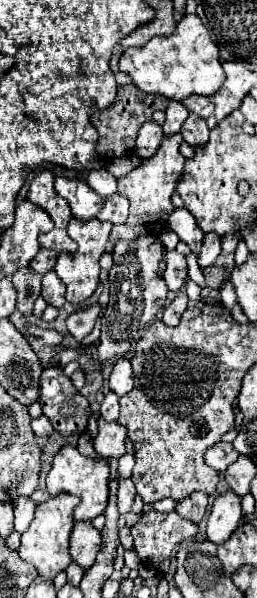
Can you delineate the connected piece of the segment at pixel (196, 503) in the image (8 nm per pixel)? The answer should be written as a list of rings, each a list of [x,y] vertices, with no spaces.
[[[192,493],[184,501],[176,503],[174,511],[180,517],[184,517],[184,519],[188,519],[188,521],[192,521],[192,523],[198,525],[202,521],[204,513],[206,513],[206,505],[208,505],[208,495],[206,493]]]

